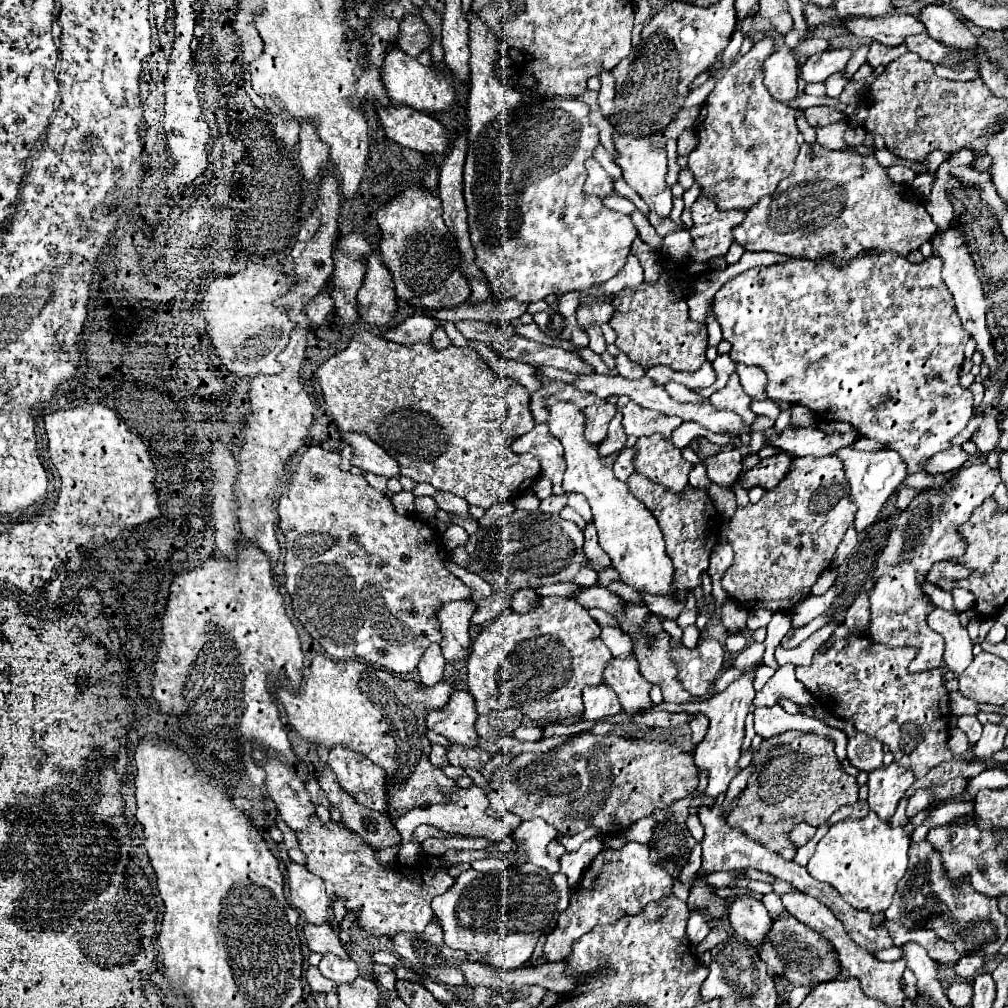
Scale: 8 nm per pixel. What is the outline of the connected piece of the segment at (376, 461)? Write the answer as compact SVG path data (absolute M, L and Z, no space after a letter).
M342 431L340 434L343 441L353 448L353 460L351 460L353 466L357 466L365 472L385 476L385 478L401 478L397 460L389 452L385 452L381 446L371 442L371 438L367 434Z

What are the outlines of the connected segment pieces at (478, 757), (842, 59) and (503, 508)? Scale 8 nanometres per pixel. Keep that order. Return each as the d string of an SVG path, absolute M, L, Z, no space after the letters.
M451 744L449 750L447 750L447 756L449 756L449 762L453 766L461 766L461 768L475 768L475 770L483 770L485 764L491 760L489 752L483 750L483 748L465 748L465 746L457 746L457 744Z
M841 48L841 50L825 50L821 54L809 56L801 68L799 68L799 78L805 82L825 82L829 74L843 70L847 60L851 58L851 50Z
M507 500L505 502L499 502L489 508L486 514L478 519L478 523L481 526L489 527L491 524L496 524L496 522L504 515L509 515L513 513L515 508L512 501Z

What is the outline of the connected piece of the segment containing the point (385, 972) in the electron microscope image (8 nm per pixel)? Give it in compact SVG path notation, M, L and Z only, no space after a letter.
M375 964L373 966L373 974L377 976L379 984L387 990L395 990L395 982L397 982L397 976L395 972L389 968L389 966L381 966L381 964Z

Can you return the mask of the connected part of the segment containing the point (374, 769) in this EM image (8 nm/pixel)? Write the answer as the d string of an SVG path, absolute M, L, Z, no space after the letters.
M335 746L329 750L329 768L335 772L339 786L355 798L357 804L379 812L387 810L385 774L363 754Z

